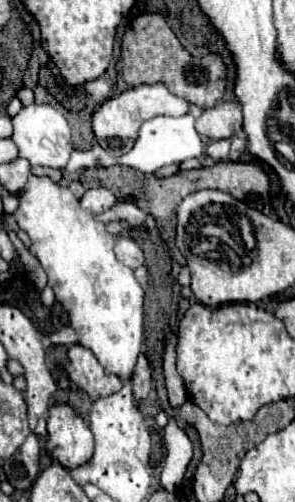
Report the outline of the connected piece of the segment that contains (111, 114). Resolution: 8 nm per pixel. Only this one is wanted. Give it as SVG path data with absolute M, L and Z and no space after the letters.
M155 83L155 85L137 85L131 87L127 91L123 91L121 95L107 99L95 113L93 113L93 131L95 137L99 141L99 145L109 151L111 155L119 157L123 153L127 153L137 139L139 127L143 121L155 117L155 115L171 115L171 117L181 117L189 111L189 103L185 99L175 97L173 93L169 93L169 89L163 83Z

